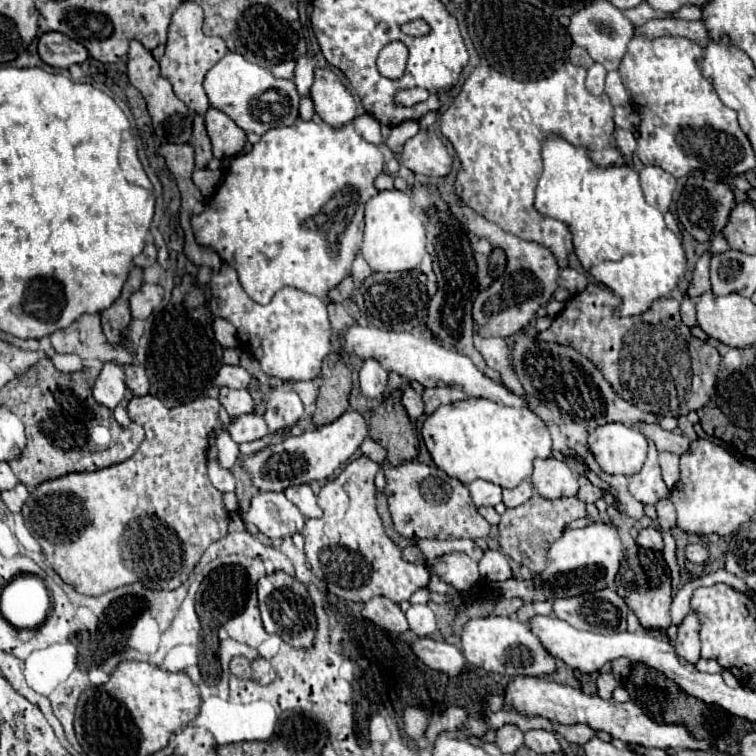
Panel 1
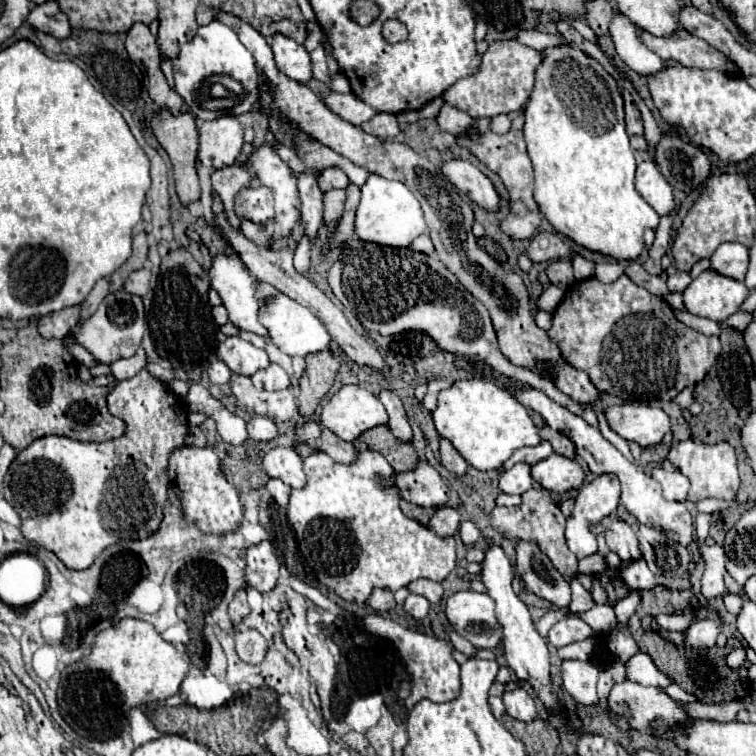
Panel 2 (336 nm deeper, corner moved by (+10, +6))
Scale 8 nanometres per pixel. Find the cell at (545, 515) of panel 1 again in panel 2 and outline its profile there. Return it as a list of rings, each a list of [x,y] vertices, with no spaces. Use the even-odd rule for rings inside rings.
[[[531,488],[523,494],[523,504],[521,506],[497,506],[491,514],[491,524],[505,536],[509,538],[523,538],[523,540],[537,540],[541,550],[551,558],[553,566],[561,572],[561,576],[565,576],[565,580],[573,580],[575,576],[579,576],[577,570],[577,556],[573,556],[573,552],[569,552],[567,542],[565,542],[565,516],[561,514],[559,506],[555,504],[555,500],[549,496],[547,490],[543,488]]]

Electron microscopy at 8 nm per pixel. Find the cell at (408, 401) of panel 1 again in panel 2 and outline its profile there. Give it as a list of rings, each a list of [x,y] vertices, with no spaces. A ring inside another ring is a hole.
[[[213,192],[213,212],[217,214],[215,224],[219,224],[219,226],[225,228],[225,236],[227,236],[231,248],[233,248],[235,252],[239,252],[241,260],[245,262],[245,266],[247,266],[255,276],[259,276],[261,280],[273,284],[277,290],[281,290],[281,292],[287,294],[289,298],[297,300],[299,304],[307,306],[307,308],[325,324],[327,332],[333,336],[333,340],[343,348],[343,352],[345,352],[353,362],[357,362],[357,364],[361,364],[361,366],[371,366],[371,368],[375,368],[375,370],[385,370],[385,360],[383,360],[381,354],[369,344],[369,340],[367,340],[367,338],[361,338],[361,334],[357,334],[357,332],[351,328],[351,324],[347,322],[345,314],[343,314],[311,280],[307,280],[305,276],[301,276],[301,274],[293,268],[293,248],[263,248],[263,250],[261,250],[261,248],[255,246],[251,240],[247,240],[243,234],[235,232],[235,230],[229,226],[227,218],[225,218],[225,214],[223,214],[221,198],[219,198],[215,192]]]

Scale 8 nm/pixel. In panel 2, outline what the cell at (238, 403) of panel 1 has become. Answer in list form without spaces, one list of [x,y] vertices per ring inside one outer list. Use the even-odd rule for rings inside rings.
[[[211,360],[209,368],[207,368],[207,374],[209,374],[209,380],[213,384],[227,384],[229,378],[231,378],[231,370],[221,360]]]

